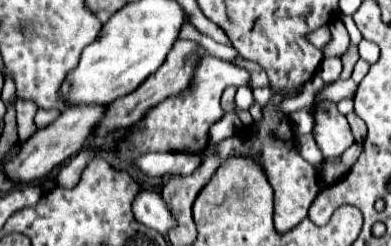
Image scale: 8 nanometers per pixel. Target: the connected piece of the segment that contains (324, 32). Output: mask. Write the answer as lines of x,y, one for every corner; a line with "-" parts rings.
320,27
318,31
312,31
310,37
308,37
308,41
310,41
314,47
324,49
326,43
330,41
330,31
328,31
328,27

